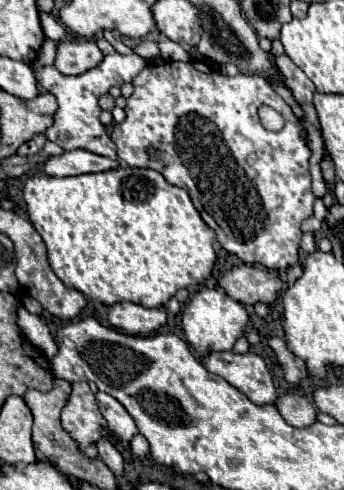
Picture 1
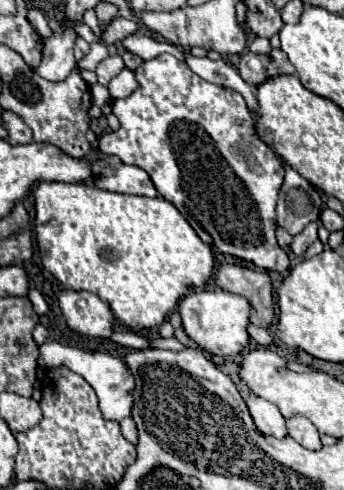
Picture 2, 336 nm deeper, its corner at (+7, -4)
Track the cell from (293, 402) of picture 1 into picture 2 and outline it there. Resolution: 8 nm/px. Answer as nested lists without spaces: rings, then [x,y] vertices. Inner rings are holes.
[[[292,416],[292,418],[286,420],[286,428],[288,428],[288,434],[298,444],[302,444],[304,448],[308,448],[308,450],[320,450],[322,448],[320,434],[318,434],[318,430],[314,428],[314,424],[308,418]]]

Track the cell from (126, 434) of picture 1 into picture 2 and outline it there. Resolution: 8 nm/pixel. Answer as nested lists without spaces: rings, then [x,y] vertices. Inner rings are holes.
[[[44,342],[40,346],[40,360],[38,360],[38,364],[40,364],[42,370],[60,368],[60,364],[62,364],[62,366],[70,368],[72,372],[80,374],[94,388],[94,392],[98,396],[102,418],[122,422],[124,418],[130,416],[134,384],[132,384],[132,378],[128,374],[126,364],[120,358],[114,358],[110,354],[104,354],[104,352],[86,352],[86,350],[70,348],[70,346],[64,346],[60,342]]]

